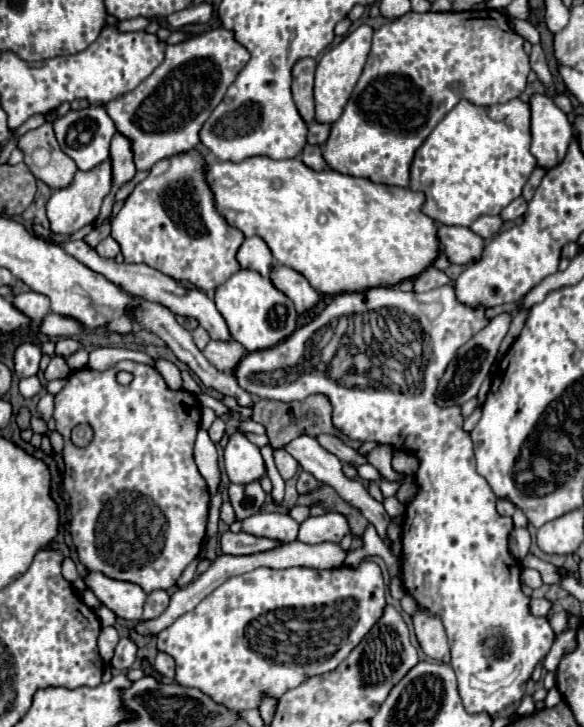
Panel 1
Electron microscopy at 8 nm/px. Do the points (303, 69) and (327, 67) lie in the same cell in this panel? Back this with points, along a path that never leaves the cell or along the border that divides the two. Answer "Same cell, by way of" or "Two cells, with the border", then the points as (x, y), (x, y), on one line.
Two cells, with the border (315, 119), (315, 100), (313, 97), (313, 87), (315, 82), (315, 71), (317, 68), (317, 62)

